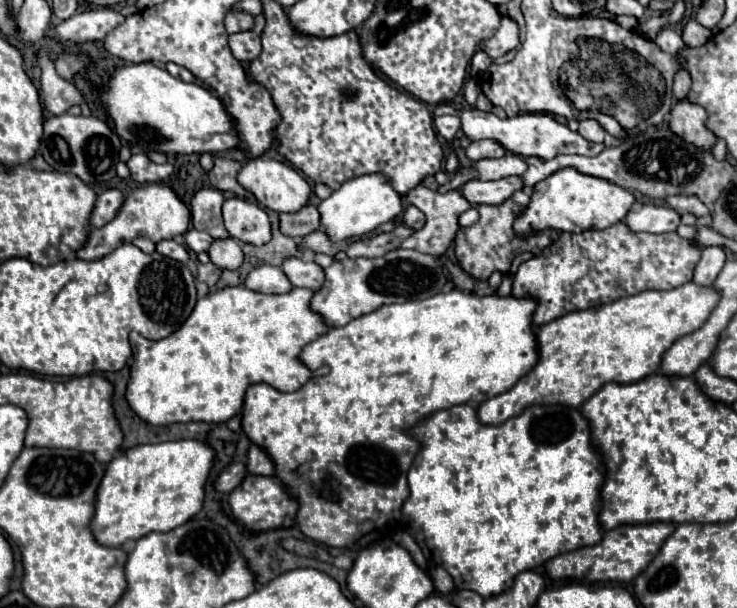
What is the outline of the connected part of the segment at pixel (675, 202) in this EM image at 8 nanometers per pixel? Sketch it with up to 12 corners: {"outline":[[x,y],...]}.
{"outline":[[666,197],[666,203],[680,215],[710,215],[710,209],[698,197]]}

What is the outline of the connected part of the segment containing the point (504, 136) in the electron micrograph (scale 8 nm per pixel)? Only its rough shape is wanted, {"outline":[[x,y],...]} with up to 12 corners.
{"outline":[[464,109],[462,131],[520,157],[598,155],[604,145],[548,113]]}

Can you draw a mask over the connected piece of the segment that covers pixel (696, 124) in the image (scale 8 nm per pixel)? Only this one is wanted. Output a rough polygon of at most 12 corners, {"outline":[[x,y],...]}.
{"outline":[[688,99],[676,101],[668,123],[678,137],[712,149],[706,111]]}

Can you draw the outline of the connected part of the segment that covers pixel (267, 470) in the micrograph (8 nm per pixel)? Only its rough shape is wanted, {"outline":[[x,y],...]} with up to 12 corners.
{"outline":[[258,447],[248,449],[252,475],[274,475],[274,461]]}

